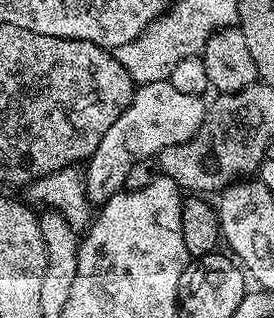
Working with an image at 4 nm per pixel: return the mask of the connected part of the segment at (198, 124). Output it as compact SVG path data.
M168 81L138 85L135 97L131 99L131 105L121 114L121 118L117 118L117 122L113 122L113 126L109 126L105 138L101 138L101 146L97 146L97 150L92 154L90 160L86 161L87 198L92 205L102 206L106 200L113 198L113 194L124 191L125 177L133 167L133 162L151 160L158 157L159 152L165 150L168 144L184 144L186 140L193 139L197 130L204 127L205 124L203 102L200 97L193 94L181 94L181 90L176 90Z

